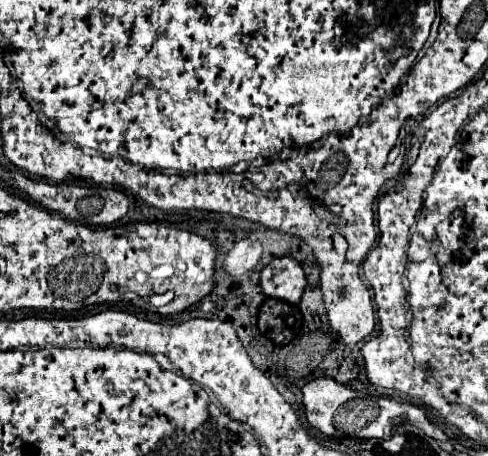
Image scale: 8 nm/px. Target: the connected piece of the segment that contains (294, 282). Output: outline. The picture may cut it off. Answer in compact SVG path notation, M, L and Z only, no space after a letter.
M276 257L260 271L260 287L266 297L298 303L306 287L304 271L294 259Z

